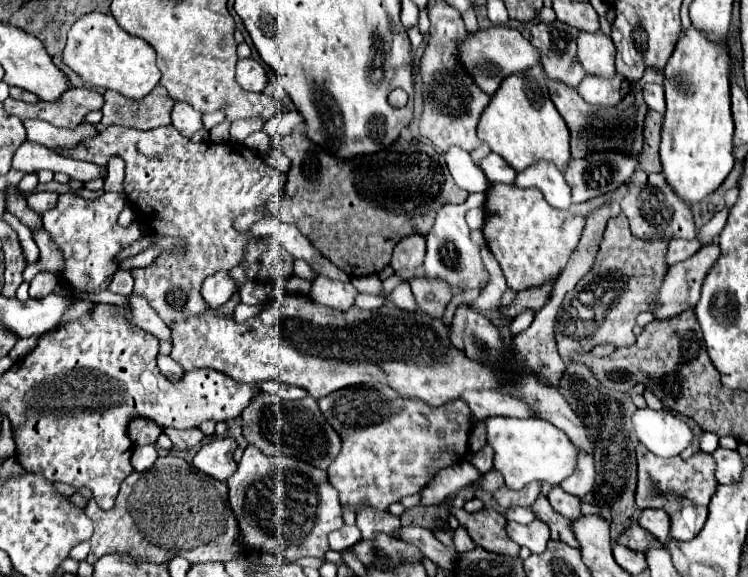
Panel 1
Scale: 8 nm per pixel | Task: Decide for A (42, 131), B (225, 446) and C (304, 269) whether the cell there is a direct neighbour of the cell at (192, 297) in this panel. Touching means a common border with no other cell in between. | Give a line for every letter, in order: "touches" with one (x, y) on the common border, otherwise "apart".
A: touches (82, 142)
B: apart
C: touches (305, 261)

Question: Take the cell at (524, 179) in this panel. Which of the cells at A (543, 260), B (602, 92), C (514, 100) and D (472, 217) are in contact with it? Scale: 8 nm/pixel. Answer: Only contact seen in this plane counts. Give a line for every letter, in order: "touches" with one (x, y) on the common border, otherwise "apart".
A: touches (543, 197)
B: apart
C: touches (543, 160)
D: apart

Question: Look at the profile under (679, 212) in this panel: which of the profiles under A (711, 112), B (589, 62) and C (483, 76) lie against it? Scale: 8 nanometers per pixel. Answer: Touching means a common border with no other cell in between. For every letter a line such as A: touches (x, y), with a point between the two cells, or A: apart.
A: touches (673, 191)
B: apart
C: apart

